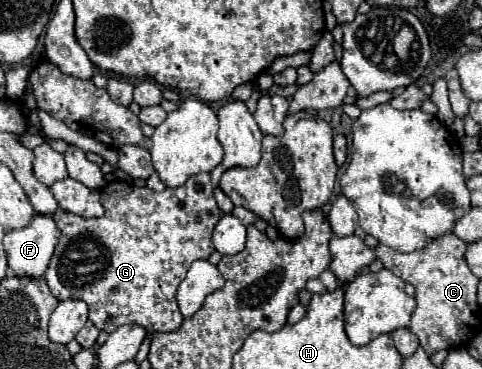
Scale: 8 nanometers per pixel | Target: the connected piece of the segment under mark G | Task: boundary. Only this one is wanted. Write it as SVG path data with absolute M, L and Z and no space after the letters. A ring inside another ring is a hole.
M196 174L192 178L188 178L188 182L180 188L166 188L164 192L152 192L150 188L146 186L132 186L130 182L110 182L106 184L102 190L100 190L100 202L106 210L106 214L102 218L76 218L76 214L70 214L70 212L64 212L64 210L58 210L52 218L56 220L56 226L60 228L62 236L60 236L60 242L56 246L56 252L52 256L52 262L50 262L50 268L46 270L44 274L44 280L50 288L50 292L58 298L58 300L68 300L68 298L76 298L76 300L84 300L88 304L88 318L90 322L94 322L96 328L100 330L106 330L106 332L112 332L116 330L118 326L122 324L138 324L146 330L152 332L172 332L172 330L178 330L178 326L182 324L182 314L178 310L178 304L176 304L176 288L178 284L182 282L182 278L186 276L190 264L194 260L206 260L212 252L214 252L214 246L212 246L212 230L216 226L216 222L220 220L220 208L216 206L216 198L214 198L214 188L210 184L210 174Z

